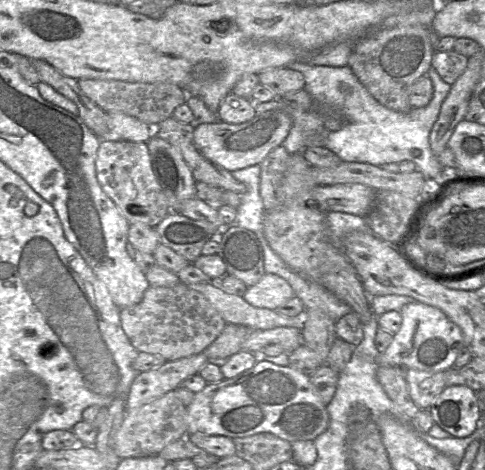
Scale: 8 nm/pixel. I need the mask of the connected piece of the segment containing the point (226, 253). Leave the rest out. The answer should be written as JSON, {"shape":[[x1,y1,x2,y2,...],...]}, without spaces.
{"shape":[[230,225,218,234,216,238,219,244,217,254,226,266,226,274,240,279,247,287,255,285,266,273,263,250,255,233,236,225]]}

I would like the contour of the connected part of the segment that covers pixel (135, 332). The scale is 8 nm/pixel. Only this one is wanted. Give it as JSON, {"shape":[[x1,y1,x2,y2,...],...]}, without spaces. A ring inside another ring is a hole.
{"shape":[[183,282,172,287,149,286,142,300,120,309,121,326,138,352,158,354,166,361,203,352,227,324,211,303]]}

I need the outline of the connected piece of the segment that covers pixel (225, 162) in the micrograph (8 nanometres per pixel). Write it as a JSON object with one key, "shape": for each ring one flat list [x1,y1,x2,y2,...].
{"shape":[[271,110,256,114,251,120,241,124,216,121,194,127,194,143,211,163,233,172,253,165,259,165,276,147,283,144,293,125,291,116,282,110]]}

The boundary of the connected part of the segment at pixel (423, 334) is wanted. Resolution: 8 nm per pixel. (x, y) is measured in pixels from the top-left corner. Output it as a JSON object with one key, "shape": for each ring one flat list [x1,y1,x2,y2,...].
{"shape":[[418,302,406,304,399,311,401,327,393,335,391,344,378,354,379,366,409,367,418,370,438,372,454,367,454,362,463,344,461,329,439,308]]}

